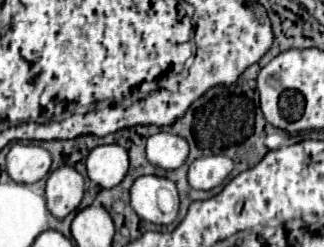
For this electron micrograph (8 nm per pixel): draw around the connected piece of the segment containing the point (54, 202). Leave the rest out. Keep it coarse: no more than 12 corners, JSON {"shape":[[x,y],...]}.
{"shape":[[74,167],[48,175],[46,205],[62,219],[84,197],[84,179]]}

